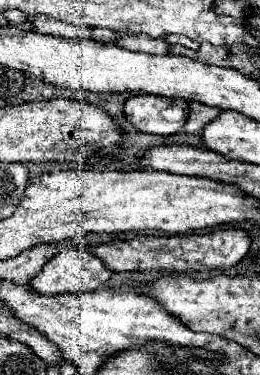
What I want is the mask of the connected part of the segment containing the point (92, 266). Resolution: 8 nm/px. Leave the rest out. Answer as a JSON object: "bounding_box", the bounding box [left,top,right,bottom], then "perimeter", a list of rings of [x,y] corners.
{"bounding_box":[30,247,110,295],"perimeter":[[[68,247],[60,253],[56,253],[44,267],[42,271],[30,279],[30,289],[40,293],[40,295],[62,295],[62,293],[84,293],[84,291],[96,291],[100,289],[102,283],[106,283],[110,279],[110,271],[104,267],[104,263],[100,263],[100,259],[96,259],[94,255],[88,255],[82,249],[76,247]]]}

